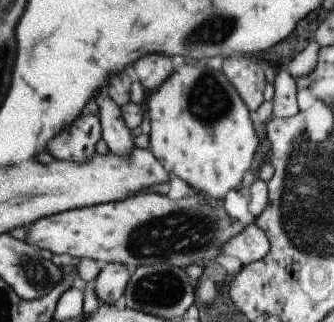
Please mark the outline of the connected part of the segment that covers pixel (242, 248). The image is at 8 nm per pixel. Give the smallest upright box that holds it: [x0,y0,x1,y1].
[221,223,268,265]

